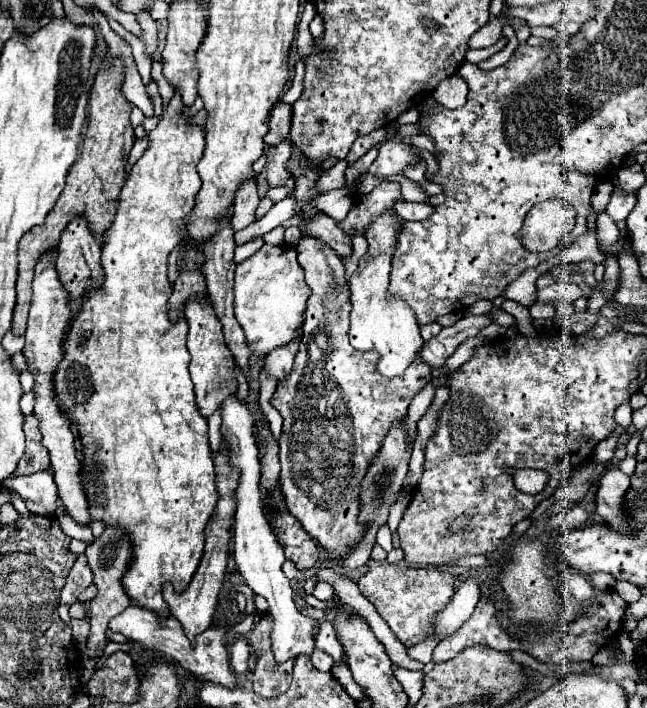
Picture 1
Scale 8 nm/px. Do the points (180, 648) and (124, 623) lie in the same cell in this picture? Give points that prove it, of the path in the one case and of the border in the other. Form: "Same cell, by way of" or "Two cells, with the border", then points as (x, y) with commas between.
Same cell, by way of (151, 640)

